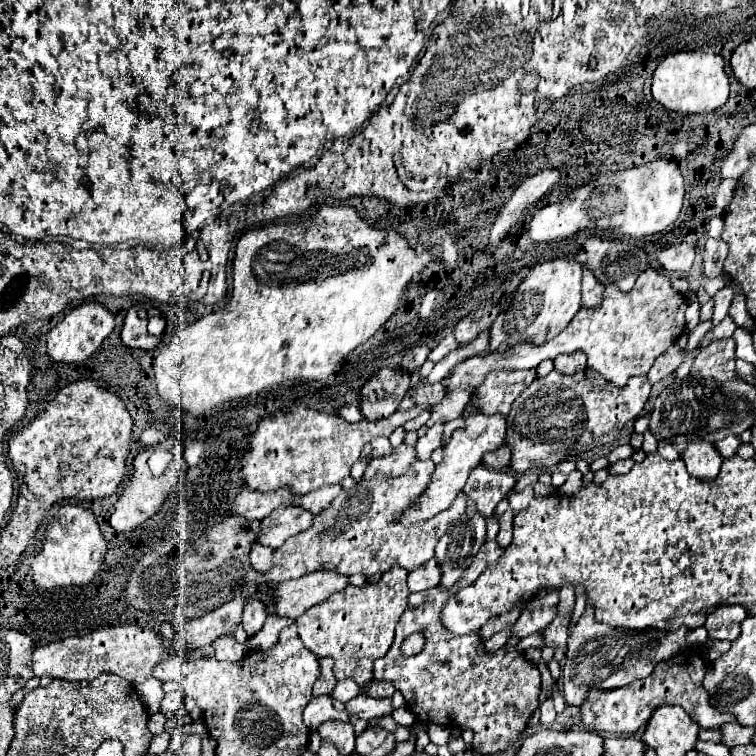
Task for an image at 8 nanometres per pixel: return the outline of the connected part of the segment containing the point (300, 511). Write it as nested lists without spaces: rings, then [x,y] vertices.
[[[281,505],[281,507],[273,509],[271,515],[267,515],[261,521],[261,531],[257,533],[255,543],[277,549],[289,535],[297,535],[297,533],[305,531],[305,527],[309,527],[311,519],[313,519],[313,515],[309,511],[305,511],[303,507]]]

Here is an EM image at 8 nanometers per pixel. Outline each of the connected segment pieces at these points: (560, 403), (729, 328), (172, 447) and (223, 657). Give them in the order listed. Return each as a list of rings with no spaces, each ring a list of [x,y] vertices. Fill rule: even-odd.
[[[585,369],[575,375],[551,371],[547,377],[535,379],[513,403],[507,415],[507,441],[513,449],[511,469],[527,473],[549,469],[561,461],[575,459],[595,447],[613,441],[613,433],[621,431],[629,421],[635,421],[643,411],[651,393],[651,383],[645,375],[629,379],[625,387],[613,387],[597,371]]]
[[[727,315],[715,329],[711,329],[711,331],[705,335],[701,347],[705,347],[705,343],[709,343],[709,341],[715,339],[715,337],[717,337],[717,339],[729,339],[733,333],[735,333],[735,323],[733,323],[733,319]]]
[[[167,437],[167,439],[163,441],[163,447],[173,453],[173,461],[169,463],[169,467],[167,467],[161,475],[151,475],[151,469],[149,469],[149,465],[147,465],[151,453],[155,451],[153,445],[151,445],[151,447],[145,447],[145,449],[143,449],[145,453],[139,453],[139,455],[133,459],[131,479],[129,479],[127,487],[123,489],[121,497],[117,499],[115,511],[113,511],[111,519],[109,519],[109,523],[111,523],[111,527],[113,527],[115,531],[121,531],[121,533],[133,531],[133,529],[135,529],[137,525],[141,525],[145,519],[149,519],[151,515],[155,515],[155,513],[161,509],[163,499],[167,499],[167,495],[171,493],[171,489],[179,483],[179,479],[181,479],[181,475],[183,475],[183,469],[187,469],[187,461],[183,459],[183,445],[181,445],[175,437]],[[147,475],[151,475],[151,479],[147,479]]]
[[[221,635],[211,647],[215,647],[213,657],[219,661],[237,661],[241,655],[245,655],[245,645],[237,643],[233,635]]]

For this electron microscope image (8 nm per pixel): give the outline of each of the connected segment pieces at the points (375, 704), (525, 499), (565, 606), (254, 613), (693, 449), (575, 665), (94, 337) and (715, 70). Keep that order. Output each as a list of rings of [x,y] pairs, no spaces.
[[[361,693],[355,699],[345,703],[345,711],[361,719],[375,719],[375,717],[391,715],[393,709],[391,709],[391,699],[375,699],[375,697]]]
[[[525,487],[523,491],[511,493],[511,495],[509,495],[509,507],[517,513],[517,511],[525,509],[525,507],[529,505],[531,499],[533,499],[533,487]]]
[[[565,585],[561,589],[561,603],[559,603],[559,615],[569,615],[573,611],[573,605],[575,605],[575,593],[573,593],[573,587],[571,585]]]
[[[257,595],[249,597],[247,603],[245,603],[245,609],[243,609],[243,627],[247,631],[247,635],[253,635],[253,633],[259,633],[265,617],[267,617],[267,607],[261,603],[261,599]]]
[[[689,443],[685,451],[681,451],[681,459],[689,475],[705,481],[713,481],[721,469],[721,455],[713,443]]]
[[[587,605],[585,613],[581,615],[581,619],[575,623],[569,639],[567,639],[567,653],[565,653],[565,665],[563,665],[563,695],[565,701],[573,707],[581,707],[589,695],[589,691],[593,689],[601,689],[601,691],[609,691],[609,689],[619,689],[625,687],[637,679],[645,679],[647,675],[651,675],[651,671],[655,669],[655,665],[659,661],[671,659],[679,649],[685,647],[683,637],[679,637],[681,631],[675,633],[665,633],[665,631],[649,631],[643,635],[637,635],[637,631],[633,629],[617,629],[611,625],[603,625],[597,623],[595,619],[595,607]]]
[[[87,301],[75,309],[71,309],[61,323],[57,323],[49,333],[47,333],[47,353],[51,359],[55,361],[63,361],[69,365],[77,365],[83,363],[101,343],[105,337],[109,337],[109,333],[115,327],[115,317],[109,309],[105,309],[101,303],[97,301]]]
[[[679,51],[679,53],[669,53],[653,71],[653,97],[657,103],[671,111],[679,113],[707,113],[715,111],[721,105],[725,105],[729,97],[729,75],[725,73],[725,63],[723,57],[715,51]]]

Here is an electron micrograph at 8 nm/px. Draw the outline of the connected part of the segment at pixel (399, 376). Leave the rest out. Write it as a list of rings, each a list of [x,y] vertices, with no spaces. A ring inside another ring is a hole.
[[[381,367],[363,387],[361,387],[361,413],[369,421],[385,419],[393,415],[403,399],[403,395],[411,389],[411,373],[397,367]]]

